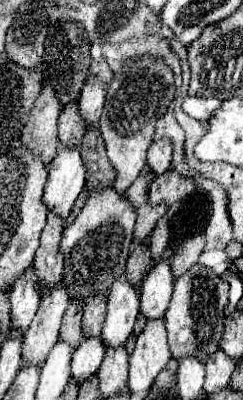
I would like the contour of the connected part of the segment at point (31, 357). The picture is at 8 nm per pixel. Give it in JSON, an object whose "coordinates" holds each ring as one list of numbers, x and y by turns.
{"coordinates":[[59,282,55,290,47,290,47,294,41,296,39,310,23,338,23,362,33,362,39,366,45,362,49,350,59,340,61,316,67,306,69,298,63,282]]}

